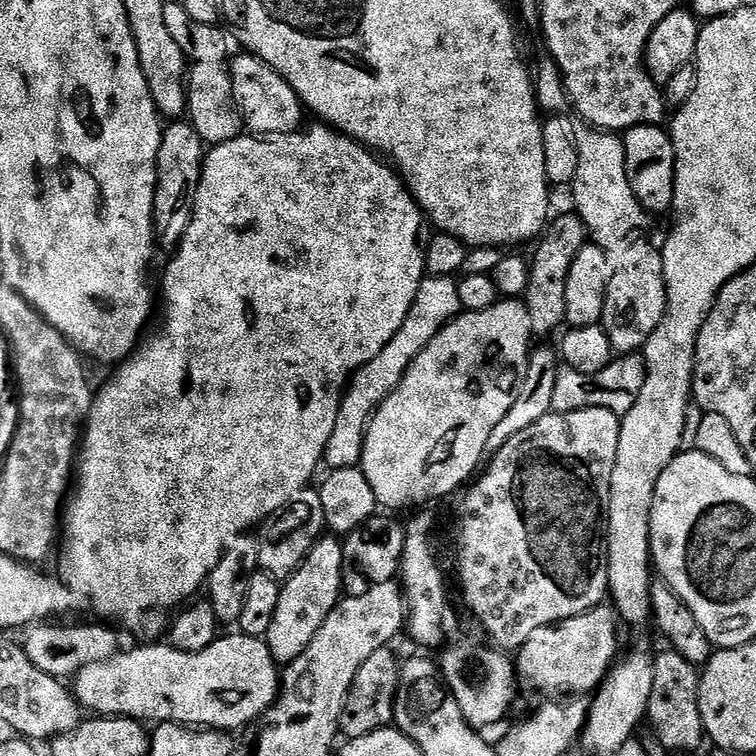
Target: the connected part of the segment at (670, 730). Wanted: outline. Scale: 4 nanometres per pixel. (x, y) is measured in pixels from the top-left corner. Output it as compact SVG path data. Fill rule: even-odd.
M665 650L653 661L655 666L654 685L651 698L648 699L648 726L651 726L653 737L659 741L670 754L676 752L694 752L706 742L704 723L700 706L701 673L681 655Z

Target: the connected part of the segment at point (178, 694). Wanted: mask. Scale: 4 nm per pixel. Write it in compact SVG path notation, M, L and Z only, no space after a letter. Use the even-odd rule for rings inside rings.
M235 634L236 636L221 635L210 646L206 646L206 650L201 652L183 652L177 648L173 648L171 643L156 644L160 642L152 642L149 648L136 648L133 652L121 651L112 657L111 660L98 661L96 665L88 665L74 676L76 688L74 687L74 695L85 709L88 708L92 714L99 714L104 718L127 718L129 720L138 720L141 722L149 722L148 720L156 720L157 725L161 724L179 724L181 726L191 726L197 730L232 730L228 728L244 728L247 724L255 725L257 721L263 717L264 713L276 703L276 697L280 694L280 685L282 683L282 672L278 667L276 659L273 658L271 650L268 648L267 639L258 636L246 636L243 634Z

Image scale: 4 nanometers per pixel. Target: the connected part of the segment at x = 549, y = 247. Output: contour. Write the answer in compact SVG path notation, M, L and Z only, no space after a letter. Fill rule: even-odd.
M574 212L564 214L549 223L537 243L537 250L529 263L528 288L524 303L530 314L531 330L535 337L546 336L566 322L566 281L575 258L587 245L587 228Z

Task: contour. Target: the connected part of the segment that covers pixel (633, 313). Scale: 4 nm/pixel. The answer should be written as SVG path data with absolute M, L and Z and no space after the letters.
M636 244L624 256L620 265L611 269L608 293L604 299L602 327L616 354L636 354L654 334L658 322L666 314L666 282L664 258L659 247L652 244Z

